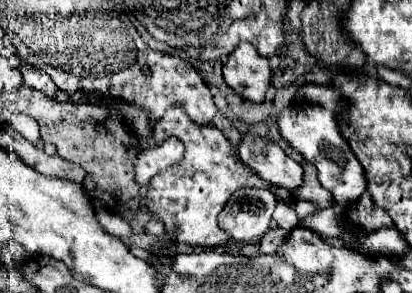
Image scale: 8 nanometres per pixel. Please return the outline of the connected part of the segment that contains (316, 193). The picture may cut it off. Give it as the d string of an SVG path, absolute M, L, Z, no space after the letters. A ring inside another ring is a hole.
M303 161L303 169L305 169L303 185L301 185L301 189L297 189L297 191L293 193L293 197L295 197L295 199L311 201L311 203L315 203L315 205L321 207L321 209L323 209L323 207L331 207L331 205L333 205L333 197L331 197L331 193L329 193L327 189L321 187L321 183L319 183L319 179L317 179L317 169L315 169L313 165L305 163L305 161Z

